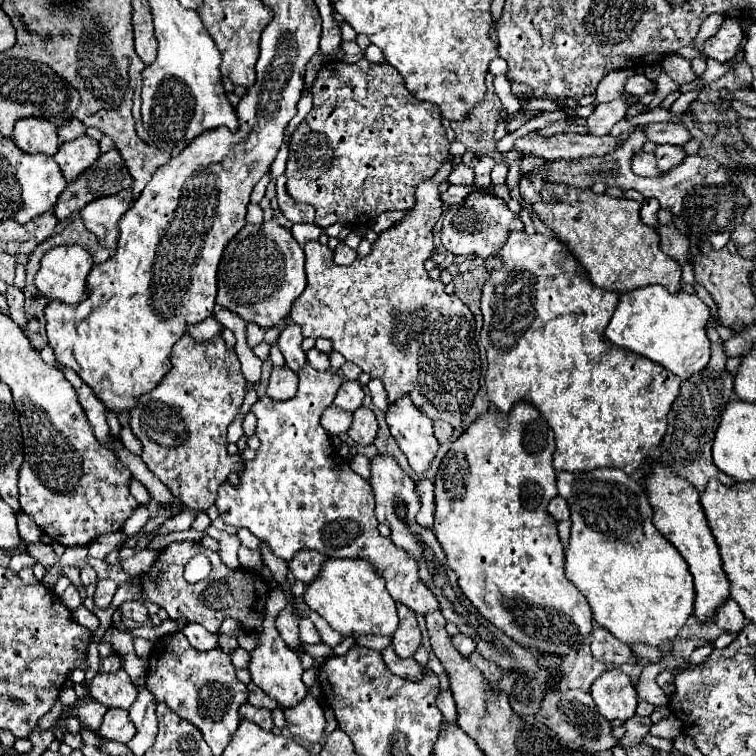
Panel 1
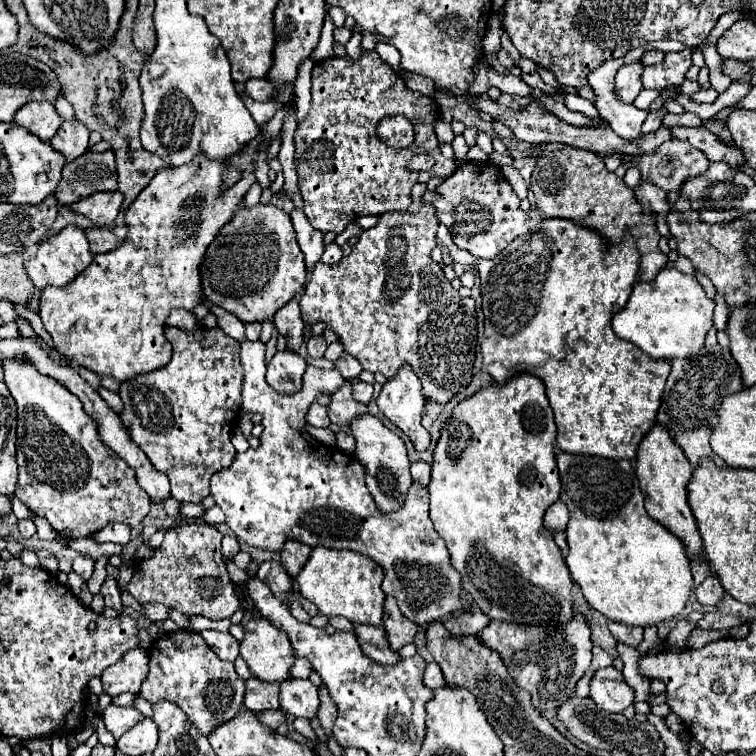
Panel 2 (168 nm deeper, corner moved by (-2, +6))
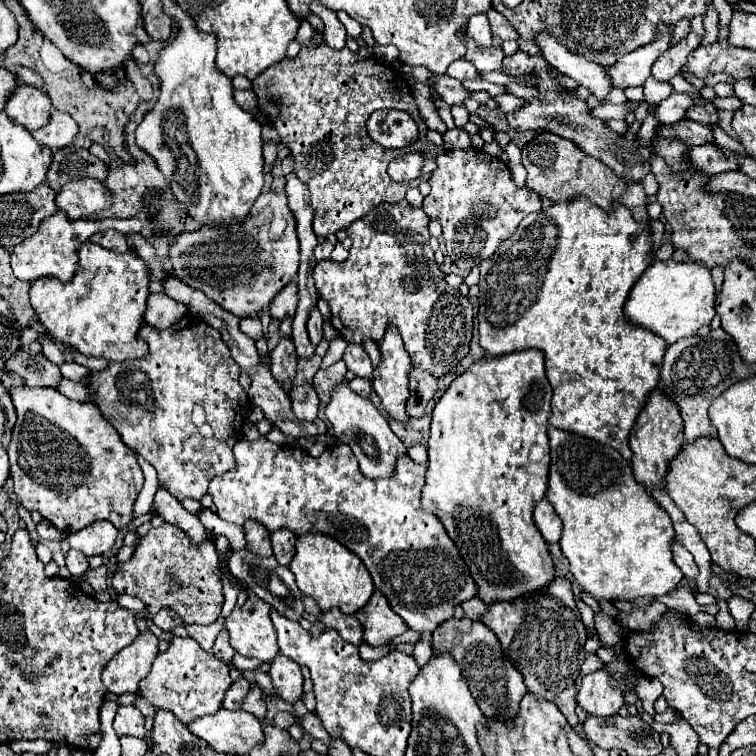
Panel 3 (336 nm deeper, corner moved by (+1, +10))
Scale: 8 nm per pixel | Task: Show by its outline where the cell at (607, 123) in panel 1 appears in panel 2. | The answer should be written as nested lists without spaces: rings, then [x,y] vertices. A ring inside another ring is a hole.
[[[631,62],[631,64],[625,64],[617,70],[617,76],[615,76],[615,92],[619,94],[619,98],[625,102],[625,104],[633,104],[633,100],[639,96],[639,92],[643,90],[643,84],[641,84],[641,74],[643,74],[643,62]]]

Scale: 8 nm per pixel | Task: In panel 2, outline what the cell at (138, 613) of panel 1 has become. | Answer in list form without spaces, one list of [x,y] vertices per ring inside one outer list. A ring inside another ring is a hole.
[[[145,604],[145,612],[151,622],[163,622],[169,618],[169,606],[165,604]]]

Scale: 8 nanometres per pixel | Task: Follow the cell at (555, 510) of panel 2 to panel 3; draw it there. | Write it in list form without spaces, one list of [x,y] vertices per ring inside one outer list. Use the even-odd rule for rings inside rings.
[[[542,498],[534,508],[534,522],[544,536],[546,542],[558,542],[562,532],[562,520],[556,516],[556,510],[552,508],[550,500]]]

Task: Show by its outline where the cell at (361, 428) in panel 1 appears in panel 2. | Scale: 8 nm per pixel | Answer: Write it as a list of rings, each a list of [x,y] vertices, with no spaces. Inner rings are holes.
[[[345,380],[341,384],[341,388],[331,394],[331,402],[329,402],[327,410],[329,410],[327,412],[329,420],[333,424],[347,426],[347,420],[351,420],[351,416],[359,416],[359,412],[365,412],[367,406],[359,404],[351,398],[351,380]]]

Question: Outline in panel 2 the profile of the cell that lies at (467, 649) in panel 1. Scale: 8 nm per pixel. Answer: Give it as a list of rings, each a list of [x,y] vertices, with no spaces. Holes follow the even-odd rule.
[[[475,608],[469,614],[461,614],[461,616],[443,620],[443,626],[453,636],[467,636],[467,634],[475,634],[477,636],[477,632],[481,632],[487,624],[489,624],[489,618],[479,608]]]

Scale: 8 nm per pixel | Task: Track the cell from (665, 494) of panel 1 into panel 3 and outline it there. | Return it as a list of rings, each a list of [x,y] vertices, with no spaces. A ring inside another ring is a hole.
[[[654,390],[650,394],[650,398],[646,400],[646,406],[642,408],[632,432],[630,432],[630,450],[632,450],[632,470],[634,470],[634,478],[638,484],[642,484],[646,488],[646,492],[652,492],[654,488],[664,490],[666,488],[666,480],[664,476],[668,474],[668,464],[672,462],[674,454],[678,454],[682,450],[684,444],[684,432],[682,432],[682,418],[678,414],[678,408],[672,400],[664,398],[664,394],[660,390]]]

